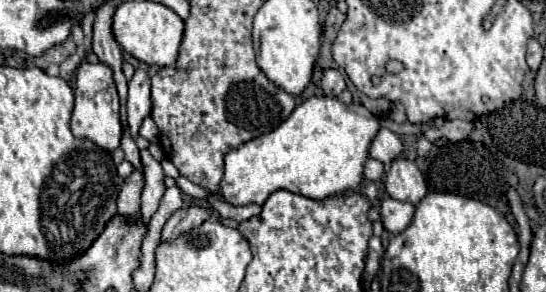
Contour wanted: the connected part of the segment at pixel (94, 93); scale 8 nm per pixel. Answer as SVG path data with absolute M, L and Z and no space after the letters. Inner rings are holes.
M83 61L77 69L75 81L75 107L71 113L71 133L75 137L87 137L95 145L105 151L115 151L123 139L123 123L121 123L121 101L117 95L117 87L113 81L113 71L105 63L89 63Z

